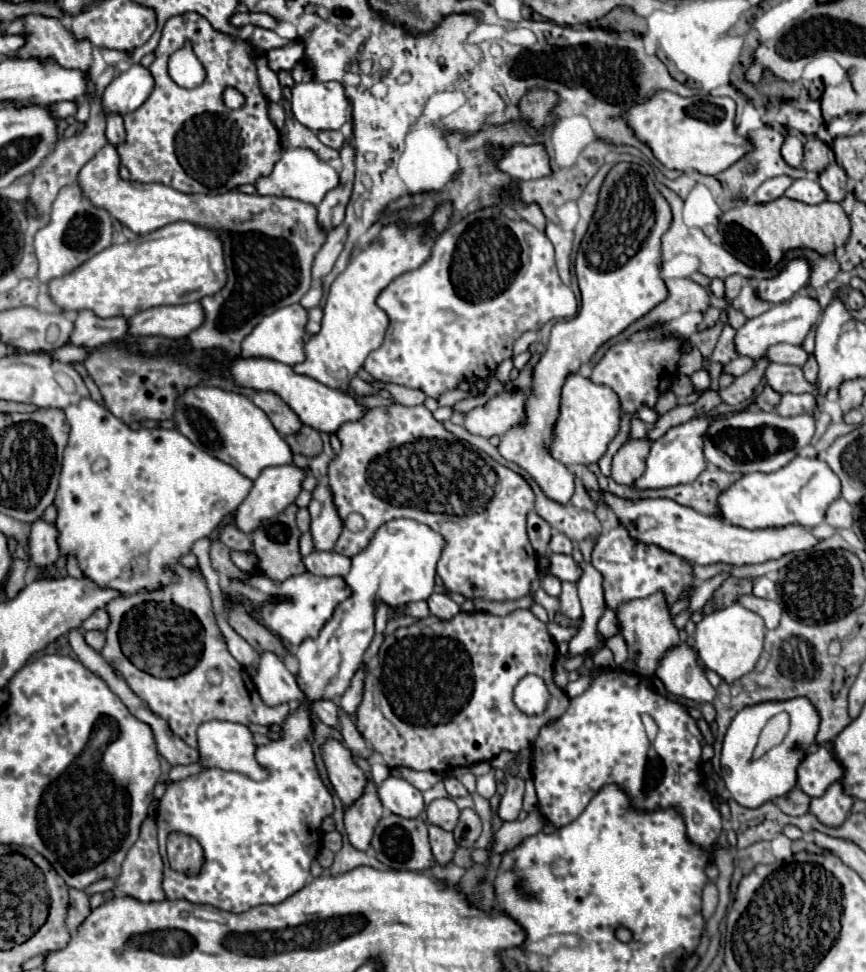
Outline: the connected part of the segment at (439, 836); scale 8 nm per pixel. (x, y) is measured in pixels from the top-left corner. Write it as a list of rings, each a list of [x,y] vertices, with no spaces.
[[[428,824],[428,832],[430,832],[430,846],[436,862],[442,866],[448,864],[456,850],[454,834],[448,830],[440,830],[440,826],[432,826],[432,824]]]

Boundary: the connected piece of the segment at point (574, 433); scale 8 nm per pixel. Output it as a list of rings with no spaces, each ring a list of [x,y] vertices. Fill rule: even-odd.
[[[578,372],[568,374],[562,386],[560,414],[554,422],[552,440],[548,452],[562,464],[594,464],[604,454],[608,444],[614,440],[620,428],[620,402],[608,386],[594,384],[590,378],[580,376]]]

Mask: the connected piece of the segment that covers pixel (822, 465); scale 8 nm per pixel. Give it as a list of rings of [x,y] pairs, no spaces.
[[[796,456],[788,466],[772,474],[746,474],[718,498],[722,518],[742,526],[746,530],[784,528],[788,524],[800,524],[814,528],[824,522],[828,506],[840,498],[840,480],[830,466],[820,458]]]

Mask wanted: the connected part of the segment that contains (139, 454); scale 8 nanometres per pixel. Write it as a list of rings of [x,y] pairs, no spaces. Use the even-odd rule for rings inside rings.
[[[82,398],[78,404],[68,406],[66,408],[66,420],[68,420],[68,426],[70,426],[70,440],[68,440],[66,450],[64,450],[60,486],[58,486],[58,494],[56,494],[56,500],[54,500],[54,504],[58,508],[56,526],[58,526],[58,532],[60,532],[60,538],[58,538],[60,552],[62,554],[76,554],[84,576],[88,576],[90,580],[94,580],[102,588],[116,588],[124,596],[136,594],[140,590],[154,590],[154,588],[160,588],[164,584],[174,582],[176,576],[168,570],[168,566],[176,564],[180,556],[190,552],[190,546],[196,540],[210,536],[216,530],[216,526],[220,524],[220,520],[240,506],[240,502],[248,496],[248,492],[254,484],[250,478],[244,478],[236,468],[228,466],[226,462],[220,462],[218,458],[212,458],[210,454],[204,454],[188,438],[184,438],[178,430],[164,430],[164,428],[130,430],[124,422],[120,422],[116,416],[112,416],[110,410],[96,404],[92,398]]]

